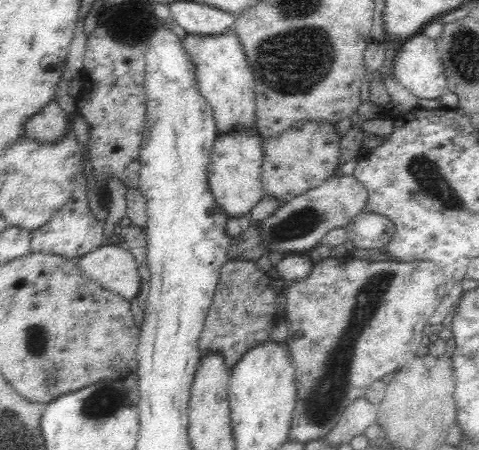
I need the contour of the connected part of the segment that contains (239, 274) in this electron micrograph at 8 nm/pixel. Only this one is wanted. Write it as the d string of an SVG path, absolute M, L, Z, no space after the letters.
M228 258L221 267L220 280L198 340L200 355L220 353L225 365L232 370L242 355L270 338L278 317L275 298L279 293L273 278L267 271L259 269L255 260Z

